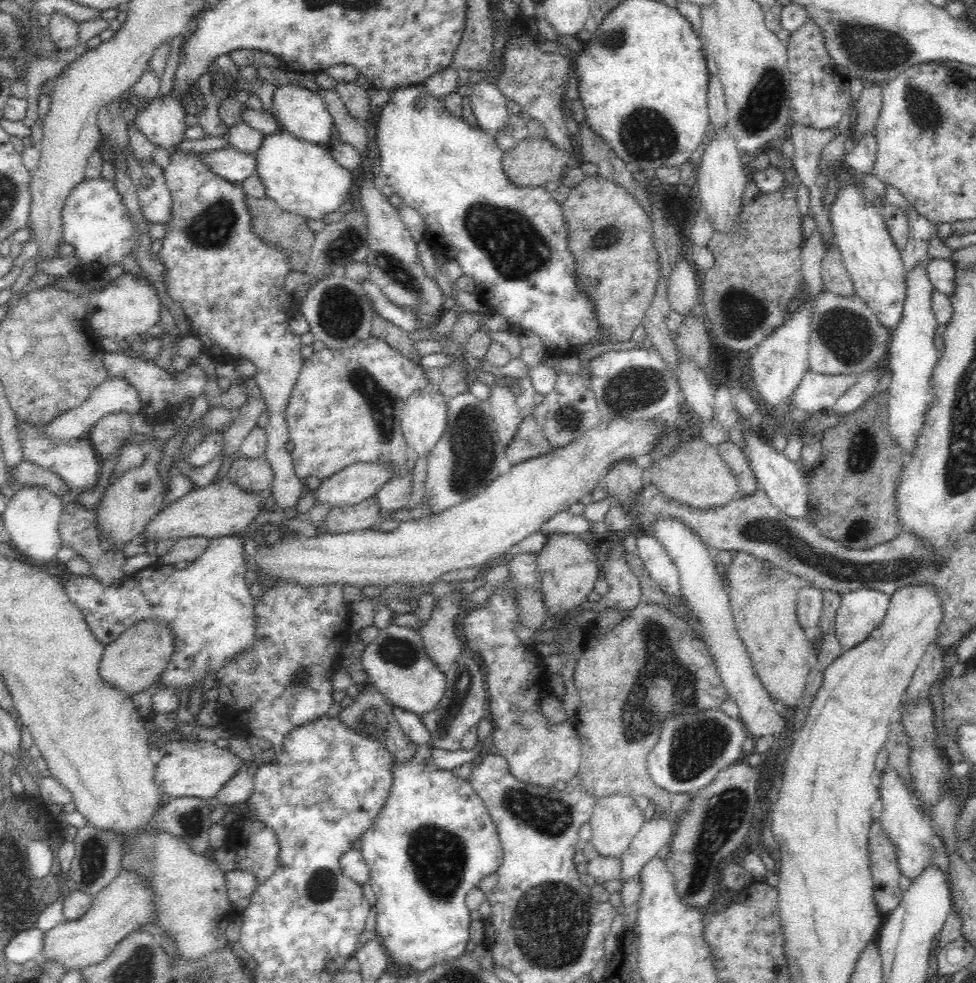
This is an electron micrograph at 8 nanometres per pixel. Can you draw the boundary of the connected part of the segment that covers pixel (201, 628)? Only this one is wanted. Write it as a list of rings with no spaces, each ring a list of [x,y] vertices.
[[[240,534],[228,535],[210,539],[206,552],[182,570],[176,570],[169,565],[155,564],[129,574],[126,580],[122,580],[118,585],[105,585],[94,576],[68,574],[65,577],[62,585],[70,602],[82,611],[92,634],[103,645],[114,642],[129,626],[146,619],[158,619],[170,625],[174,635],[174,654],[170,656],[170,662],[147,690],[131,696],[134,706],[143,718],[146,719],[150,715],[151,697],[158,689],[176,687],[177,694],[180,694],[186,686],[189,686],[190,690],[194,689],[200,686],[200,682],[208,673],[217,674],[235,654],[241,653],[252,644],[256,619],[254,599],[244,580],[244,574],[247,571],[244,552],[244,539]]]

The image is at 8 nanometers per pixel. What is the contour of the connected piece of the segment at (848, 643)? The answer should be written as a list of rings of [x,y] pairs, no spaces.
[[[881,590],[844,593],[835,616],[835,637],[844,650],[864,642],[882,624],[890,597]]]

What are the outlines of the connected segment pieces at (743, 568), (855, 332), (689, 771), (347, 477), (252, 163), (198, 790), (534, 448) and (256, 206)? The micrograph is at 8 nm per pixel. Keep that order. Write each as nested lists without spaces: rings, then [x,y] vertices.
[[[734,551],[734,558],[725,570],[734,626],[746,645],[756,675],[773,698],[778,698],[787,708],[795,708],[802,698],[808,674],[816,664],[810,632],[797,619],[796,599],[804,581],[784,569],[771,570],[767,563],[744,551]]]
[[[823,290],[815,296],[810,315],[810,344],[809,344],[809,366],[808,370],[825,374],[862,374],[868,368],[875,367],[882,358],[886,358],[891,331],[882,326],[876,313],[872,311],[857,295],[852,298],[835,296],[828,290]]]
[[[721,709],[681,715],[670,713],[662,721],[658,742],[647,757],[650,779],[672,796],[678,793],[692,795],[708,786],[720,770],[737,762],[747,737],[742,721],[726,715]]]
[[[355,462],[338,470],[330,478],[324,478],[320,487],[313,491],[317,503],[333,506],[355,505],[378,490],[389,487],[394,467],[388,463]]]
[[[234,147],[200,153],[200,159],[218,176],[228,181],[241,182],[256,173],[257,153],[246,153]]]
[[[183,738],[163,745],[156,753],[161,756],[155,767],[154,783],[173,798],[196,796],[214,800],[216,794],[241,770],[245,764],[228,748],[218,748],[213,742],[189,741]]]
[[[527,416],[520,422],[518,432],[514,434],[514,440],[504,447],[504,452],[511,463],[518,464],[528,458],[549,453],[552,449],[555,447],[546,440],[545,434],[534,417]]]
[[[247,195],[246,205],[248,205],[248,210],[250,211],[250,223],[252,223],[254,235],[268,243],[272,243],[272,245],[278,245],[278,247],[286,249],[291,259],[291,271],[302,273],[304,268],[308,266],[308,262],[310,262],[310,251],[315,239],[315,233],[307,225],[307,218],[282,210],[268,196],[254,198]]]

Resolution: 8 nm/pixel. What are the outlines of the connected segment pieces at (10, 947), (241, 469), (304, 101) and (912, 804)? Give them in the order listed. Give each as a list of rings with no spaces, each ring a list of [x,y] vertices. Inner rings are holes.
[[[34,926],[22,930],[18,936],[7,942],[4,946],[4,954],[8,962],[22,964],[27,960],[36,960],[42,952],[42,946],[44,946],[44,931]]]
[[[265,455],[258,458],[234,459],[227,476],[252,494],[269,493],[273,481],[272,467]]]
[[[291,84],[280,85],[273,94],[273,107],[279,118],[277,122],[283,126],[283,130],[296,138],[325,146],[329,145],[330,140],[335,137],[331,133],[332,115],[326,108],[324,99],[314,91]]]
[[[890,766],[882,772],[879,786],[879,798],[882,799],[882,813],[879,822],[894,845],[901,873],[908,879],[914,880],[928,868],[930,863],[938,865],[943,872],[947,871],[950,856],[948,856],[946,845],[942,843],[947,835],[939,836],[939,834],[933,833],[924,814],[918,809],[918,802],[913,798],[912,792]]]

